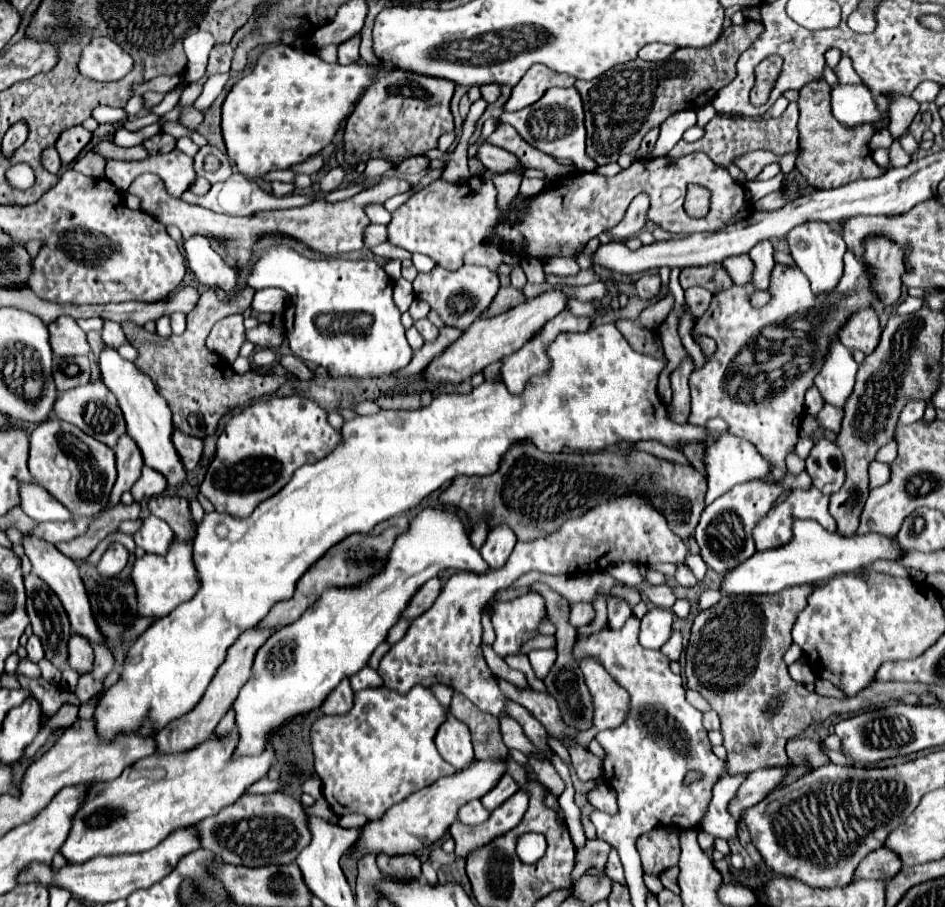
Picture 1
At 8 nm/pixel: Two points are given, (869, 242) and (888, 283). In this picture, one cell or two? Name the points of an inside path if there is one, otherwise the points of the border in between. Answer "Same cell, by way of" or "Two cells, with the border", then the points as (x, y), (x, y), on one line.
Same cell, by way of (882, 249), (884, 265)

